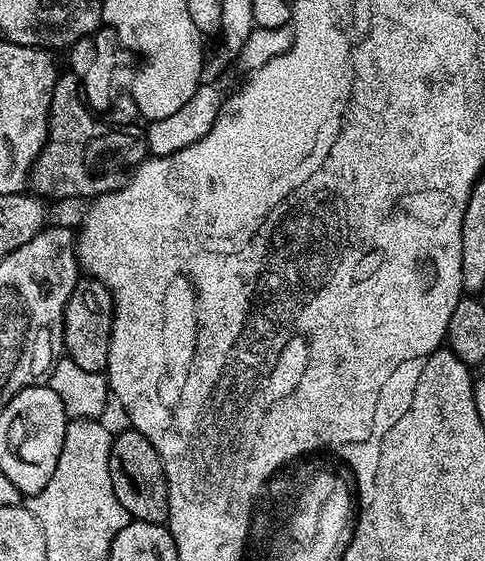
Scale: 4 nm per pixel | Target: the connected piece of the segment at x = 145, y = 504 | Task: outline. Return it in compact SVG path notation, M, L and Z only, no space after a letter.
M126 428L114 437L109 457L111 472L111 488L115 488L115 496L119 504L128 512L130 519L138 522L168 523L169 520L169 485L163 468L163 460L159 452L143 436L139 430Z

